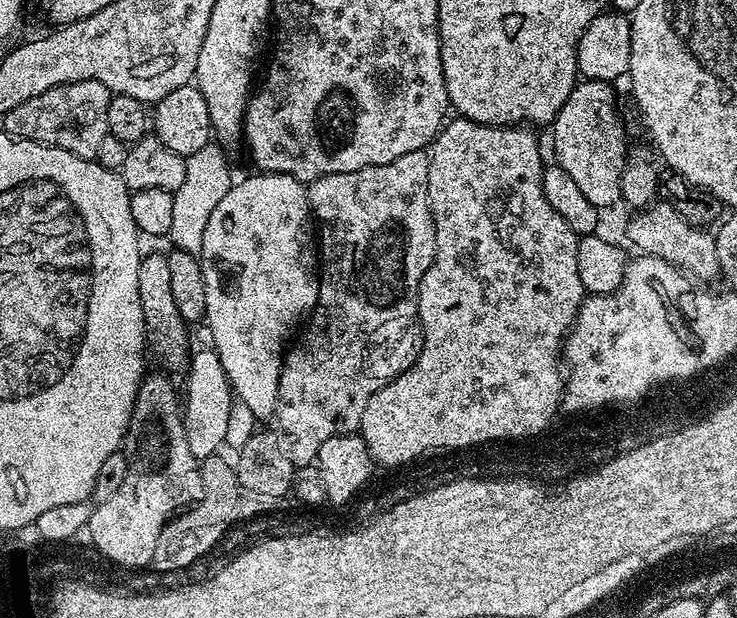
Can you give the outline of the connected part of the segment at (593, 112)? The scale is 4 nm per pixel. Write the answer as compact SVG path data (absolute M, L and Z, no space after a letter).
M581 79L550 125L555 163L574 178L582 194L586 194L598 209L610 207L621 199L620 176L626 161L624 128L616 113L616 96L612 88L606 80Z

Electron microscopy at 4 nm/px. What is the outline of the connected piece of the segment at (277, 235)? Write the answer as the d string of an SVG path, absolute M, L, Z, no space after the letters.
M260 172L255 175L245 180L237 179L226 198L218 202L214 214L210 214L210 222L206 222L206 235L202 237L198 259L202 266L202 278L206 278L204 320L212 331L211 347L222 362L222 370L235 399L247 406L256 415L257 421L264 422L271 421L276 415L278 378L284 365L284 354L294 333L316 307L320 274L307 187L286 174Z

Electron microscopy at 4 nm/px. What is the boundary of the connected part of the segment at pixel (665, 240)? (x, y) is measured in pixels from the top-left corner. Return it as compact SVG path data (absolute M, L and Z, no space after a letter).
M653 202L631 217L628 244L636 247L637 253L670 262L697 282L712 282L708 280L720 276L715 235L703 228L690 226L690 222L686 222L686 218L682 218L682 214L678 214L678 210L667 202Z

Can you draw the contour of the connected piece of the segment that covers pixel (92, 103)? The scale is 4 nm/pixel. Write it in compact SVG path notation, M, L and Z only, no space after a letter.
M83 80L59 84L50 90L14 106L14 110L3 113L3 131L16 140L32 140L58 150L66 150L78 158L95 160L102 138L108 135L106 110L114 93L102 82Z

